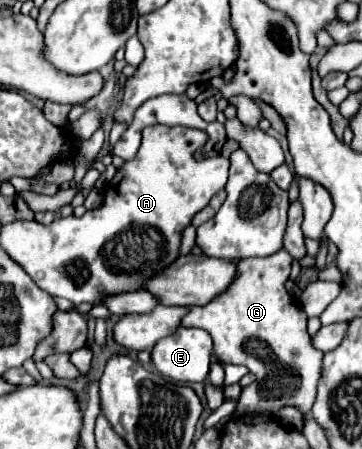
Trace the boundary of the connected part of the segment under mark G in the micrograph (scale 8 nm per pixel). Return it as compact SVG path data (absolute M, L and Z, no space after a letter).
M287 250L263 260L241 260L239 280L235 280L235 284L231 284L231 288L227 288L223 296L217 296L215 300L211 300L211 304L205 304L203 308L189 308L189 312L181 318L183 328L203 328L211 334L215 342L213 356L219 364L243 364L255 376L255 382L243 388L235 408L235 416L257 412L275 414L283 406L297 406L303 414L309 414L311 404L315 402L323 352L313 348L311 336L307 334L307 316L303 310L299 310L299 304L285 290L285 282L289 280L291 272L291 262L293 256Z

